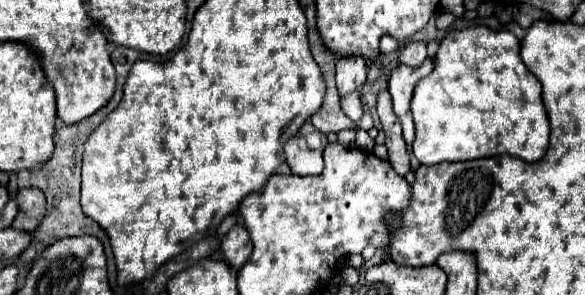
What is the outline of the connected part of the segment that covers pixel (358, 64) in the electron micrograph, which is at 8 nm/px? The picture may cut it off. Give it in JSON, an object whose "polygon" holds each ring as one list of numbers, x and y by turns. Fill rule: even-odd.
{"polygon":[[339,58,337,60,337,90,339,96,361,92,367,78,367,66,363,58]]}

